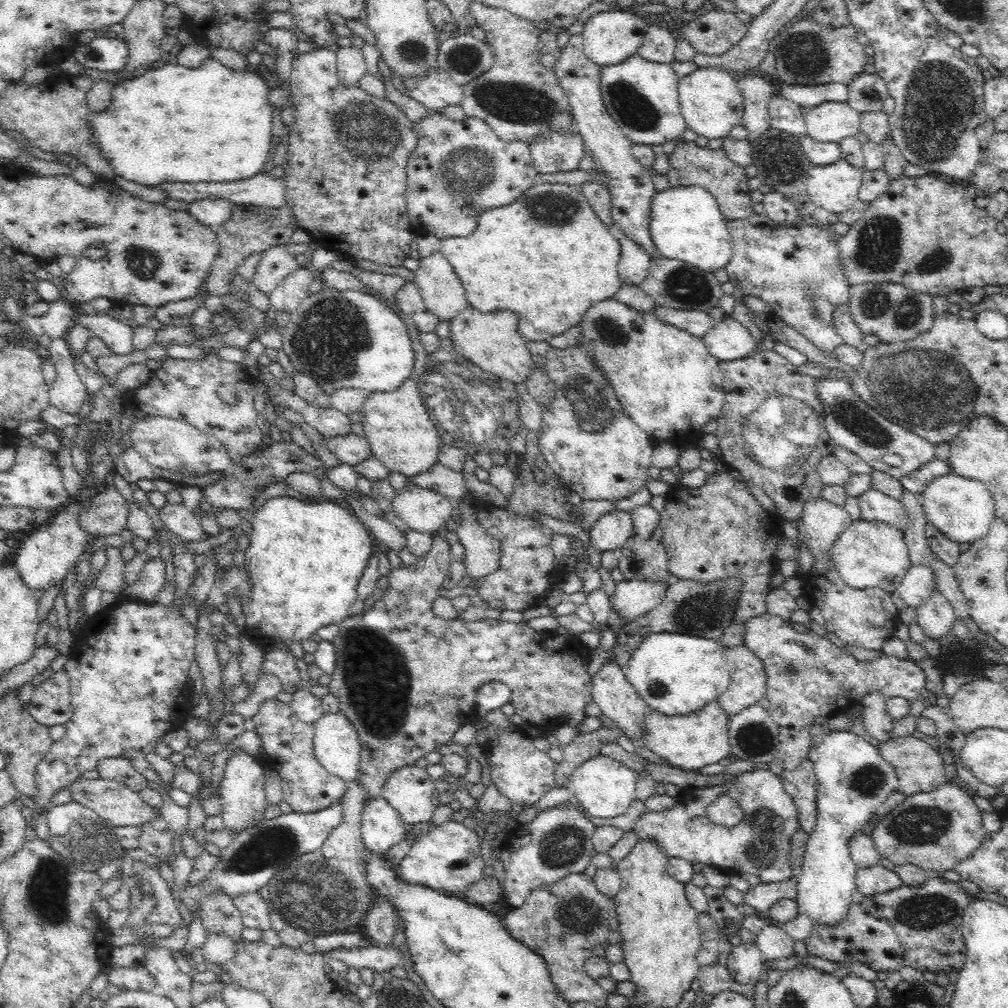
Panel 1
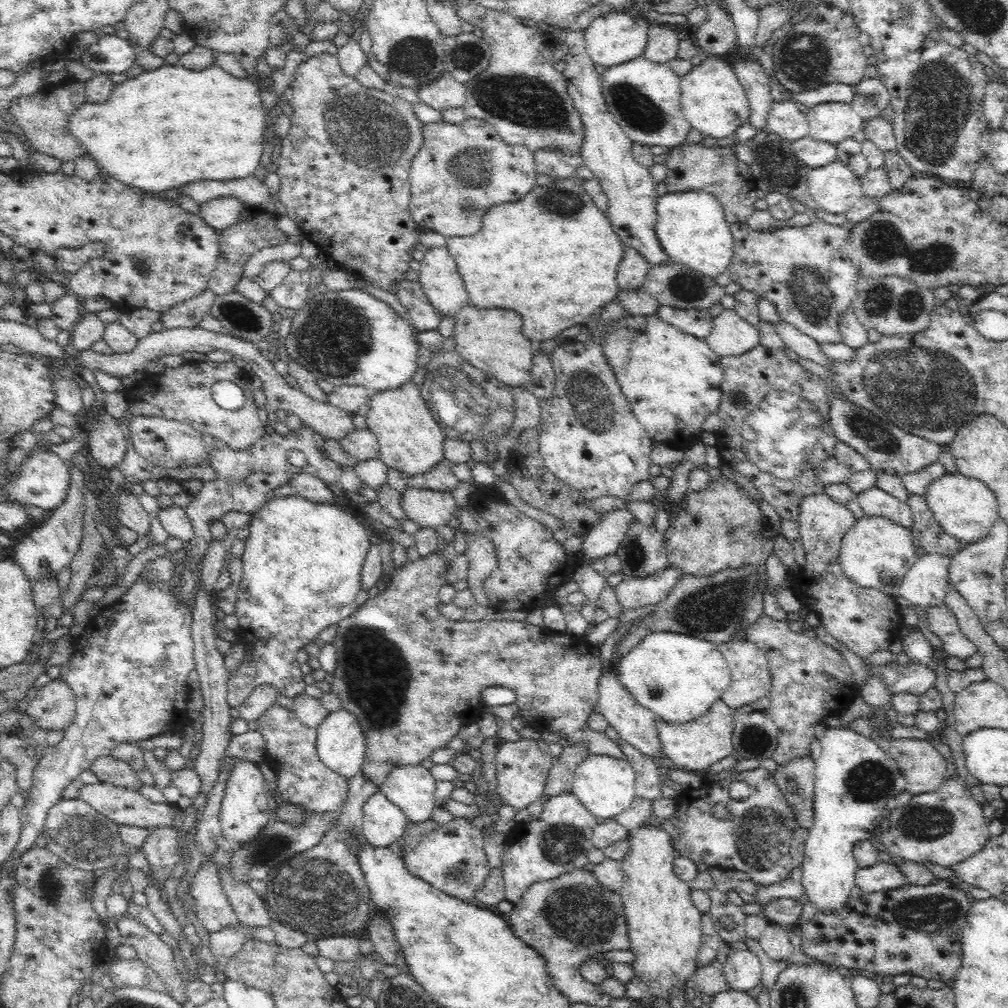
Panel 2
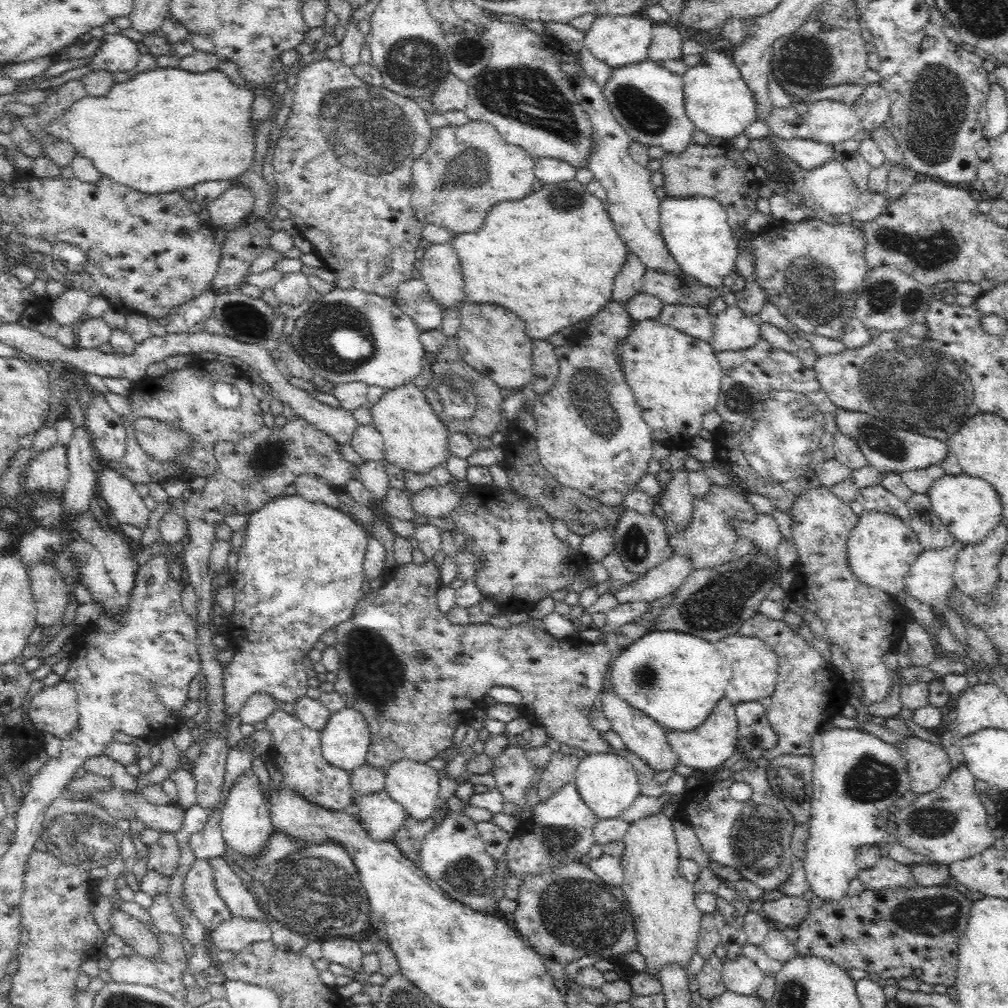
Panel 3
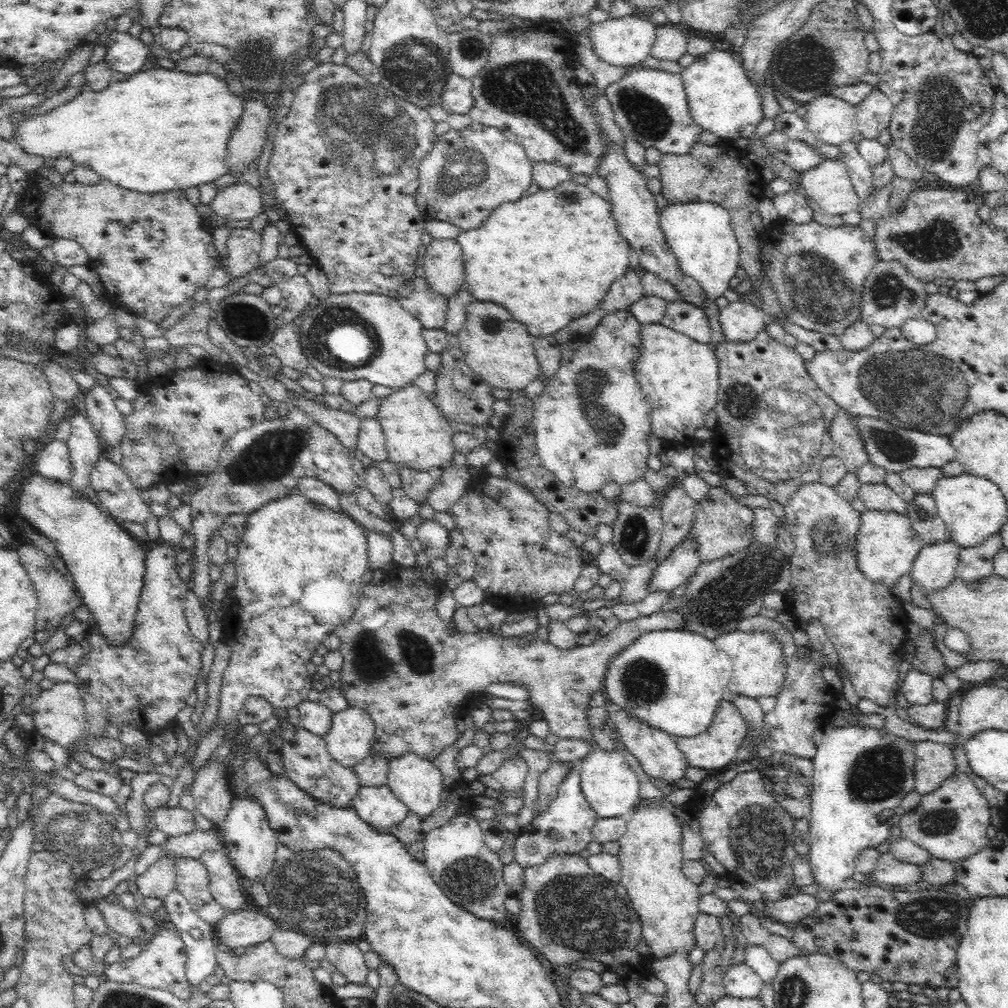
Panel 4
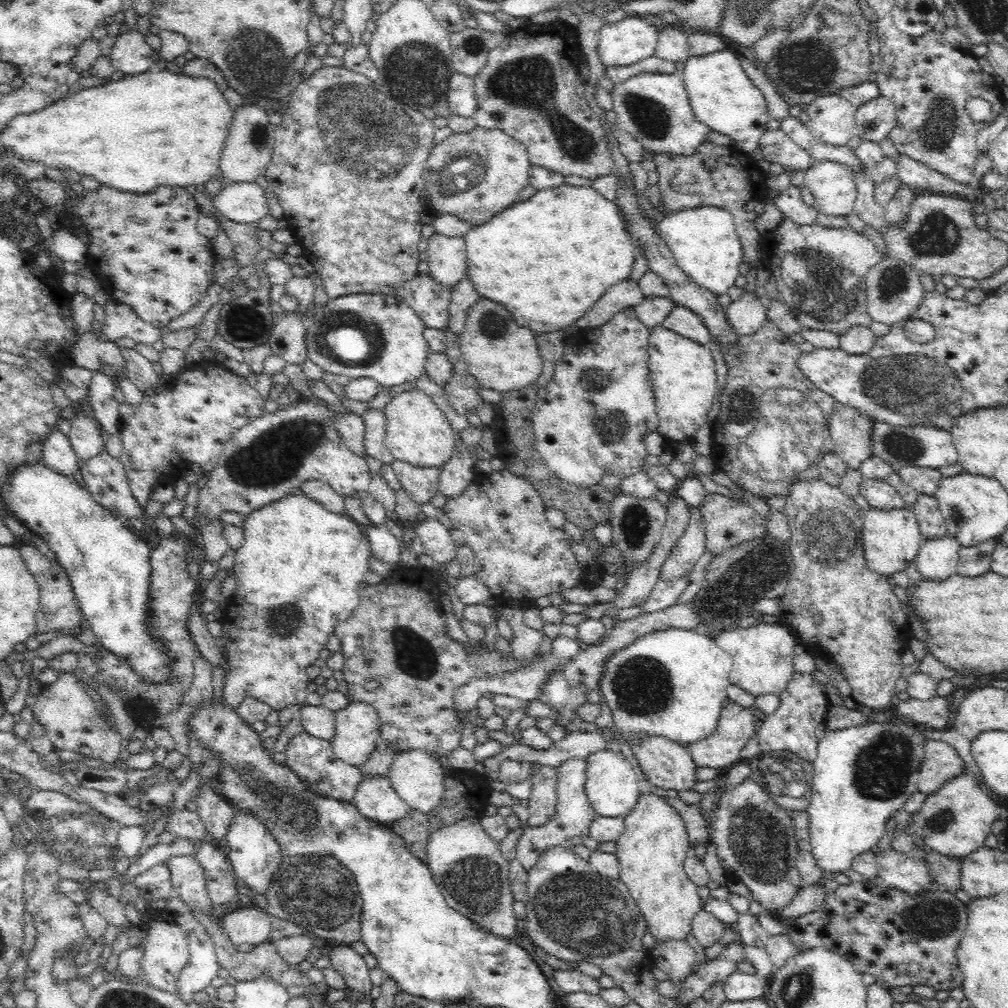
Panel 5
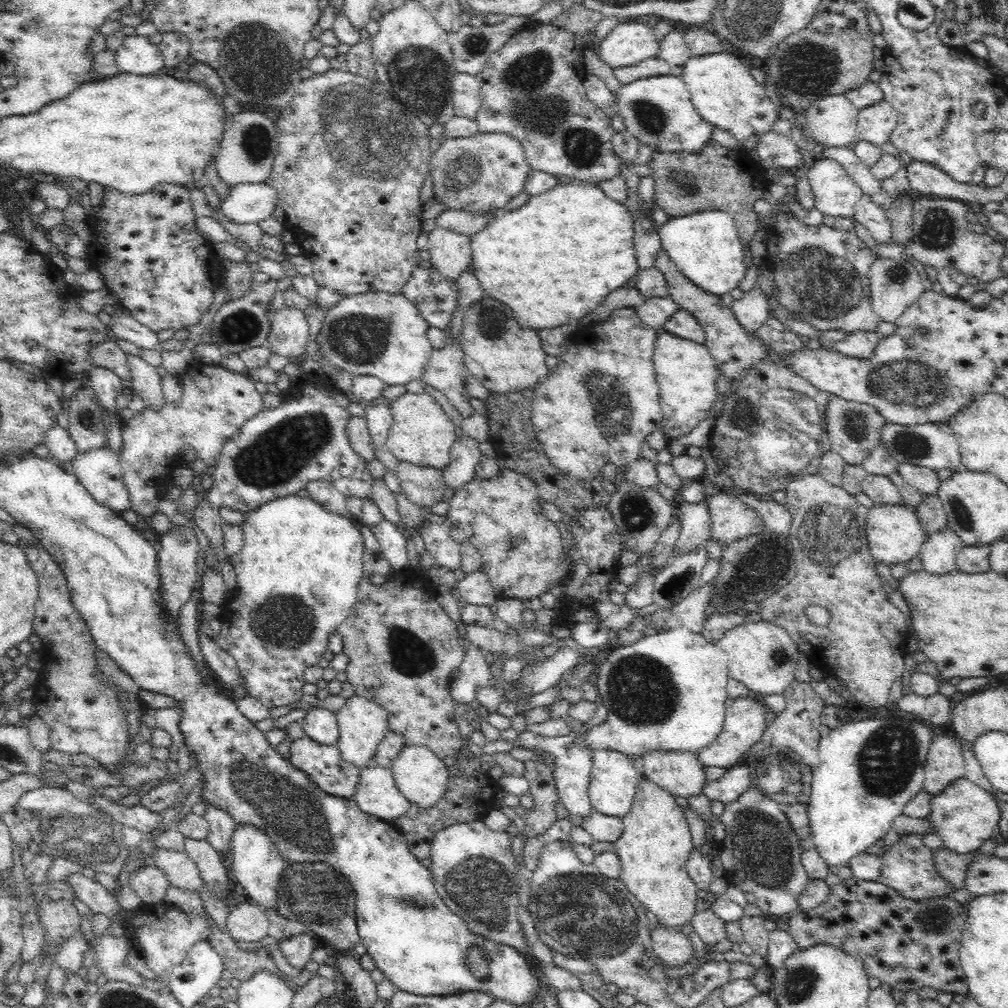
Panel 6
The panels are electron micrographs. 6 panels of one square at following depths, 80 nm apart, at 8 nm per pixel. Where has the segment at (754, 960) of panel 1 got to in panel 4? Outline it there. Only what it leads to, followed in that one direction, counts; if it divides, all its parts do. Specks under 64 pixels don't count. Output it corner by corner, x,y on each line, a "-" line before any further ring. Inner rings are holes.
744,962
728,966
723,972
724,992
738,998
758,998
764,982
749,965

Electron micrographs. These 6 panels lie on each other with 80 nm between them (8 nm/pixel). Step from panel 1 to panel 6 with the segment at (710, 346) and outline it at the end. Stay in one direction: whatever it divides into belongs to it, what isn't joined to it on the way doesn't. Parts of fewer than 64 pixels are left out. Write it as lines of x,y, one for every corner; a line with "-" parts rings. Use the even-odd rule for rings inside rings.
756,287
744,293
740,300
735,300
730,311
748,333
756,332
770,317
767,299

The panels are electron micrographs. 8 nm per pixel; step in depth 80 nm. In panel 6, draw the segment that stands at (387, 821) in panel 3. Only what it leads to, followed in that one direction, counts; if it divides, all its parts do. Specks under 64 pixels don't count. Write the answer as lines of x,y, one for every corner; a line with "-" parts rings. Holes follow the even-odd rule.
374,764
360,769
360,780
353,801
366,814
381,821
391,821
404,816
411,802
396,788
390,769

